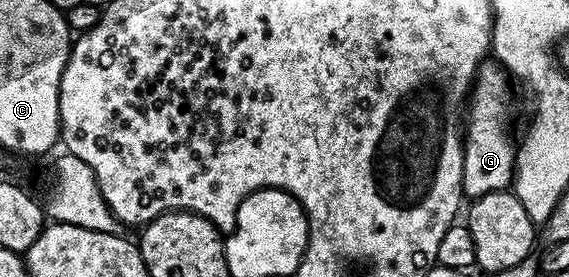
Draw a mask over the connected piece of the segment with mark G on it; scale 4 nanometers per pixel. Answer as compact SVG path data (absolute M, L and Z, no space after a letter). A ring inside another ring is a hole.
M484 61L465 107L463 137L463 194L468 200L480 199L485 193L506 191L515 178L516 140L507 136L507 102L511 91L507 88L508 72L495 61Z

